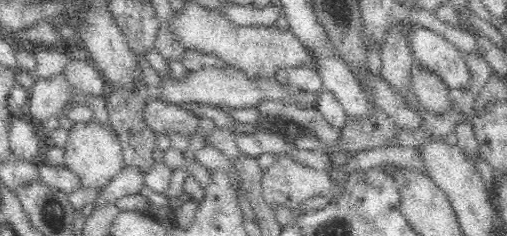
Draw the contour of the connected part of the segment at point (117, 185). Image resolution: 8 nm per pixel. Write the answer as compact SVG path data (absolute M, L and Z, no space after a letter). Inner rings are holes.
M124 165L118 175L111 179L111 182L103 187L101 196L94 200L96 207L106 202L116 202L126 195L134 195L139 193L140 188L144 186L148 170L142 170L136 166Z

